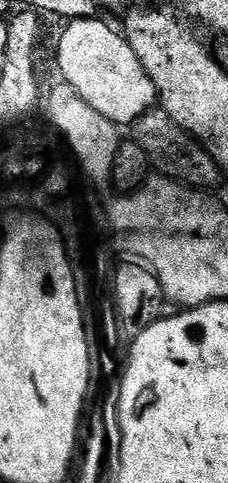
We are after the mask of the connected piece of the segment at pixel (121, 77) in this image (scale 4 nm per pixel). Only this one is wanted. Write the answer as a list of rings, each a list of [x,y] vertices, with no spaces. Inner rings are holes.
[[[95,16],[72,18],[64,25],[67,27],[59,38],[59,70],[63,73],[60,75],[89,108],[101,112],[116,127],[130,127],[144,111],[156,105],[155,85],[122,33],[97,19]]]

